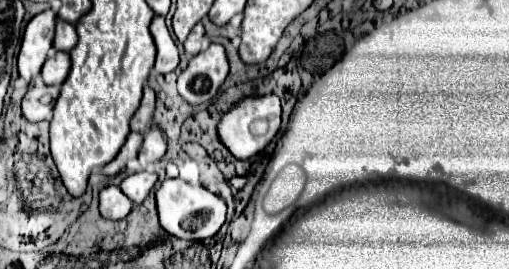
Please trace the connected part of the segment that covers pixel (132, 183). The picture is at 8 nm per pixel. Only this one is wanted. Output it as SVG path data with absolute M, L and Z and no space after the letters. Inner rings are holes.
M132 173L128 175L122 183L120 183L120 189L126 197L130 197L130 201L134 201L136 205L142 203L146 199L146 195L150 193L150 189L156 185L158 177L154 173Z

